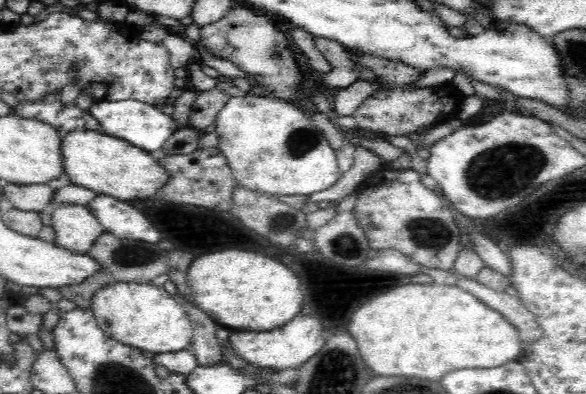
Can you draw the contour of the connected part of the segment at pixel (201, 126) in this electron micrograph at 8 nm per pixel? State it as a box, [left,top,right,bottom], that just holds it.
[189,88,232,131]

